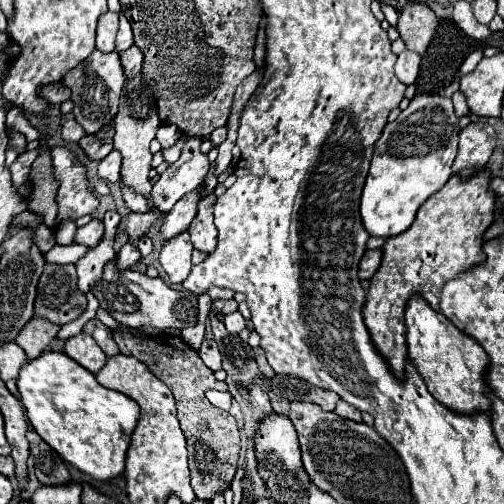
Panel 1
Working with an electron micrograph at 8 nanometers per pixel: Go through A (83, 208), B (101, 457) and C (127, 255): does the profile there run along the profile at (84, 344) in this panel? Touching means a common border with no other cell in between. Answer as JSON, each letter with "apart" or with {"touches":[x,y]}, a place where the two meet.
{"A":"apart","B":{"touches":[78,363]},"C":"apart"}

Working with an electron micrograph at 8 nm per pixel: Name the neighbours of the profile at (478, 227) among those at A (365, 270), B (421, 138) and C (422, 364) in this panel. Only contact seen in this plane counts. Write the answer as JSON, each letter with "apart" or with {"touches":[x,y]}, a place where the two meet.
{"A":{"touches":[379,264]},"B":{"touches":[419,209]},"C":{"touches":[404,319]}}

